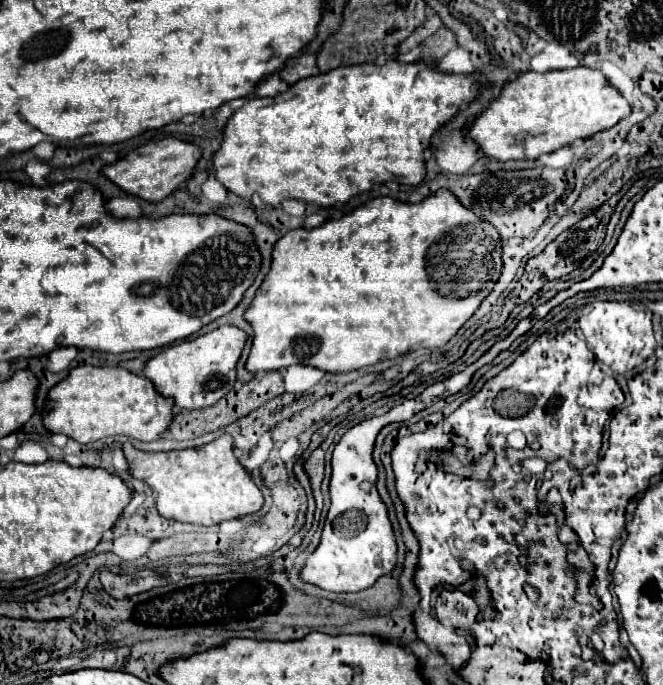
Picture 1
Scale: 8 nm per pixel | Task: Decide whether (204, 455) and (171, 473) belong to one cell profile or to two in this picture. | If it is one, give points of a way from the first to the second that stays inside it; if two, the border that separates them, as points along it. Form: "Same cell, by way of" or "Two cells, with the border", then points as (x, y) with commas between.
Same cell, by way of (173, 473)

